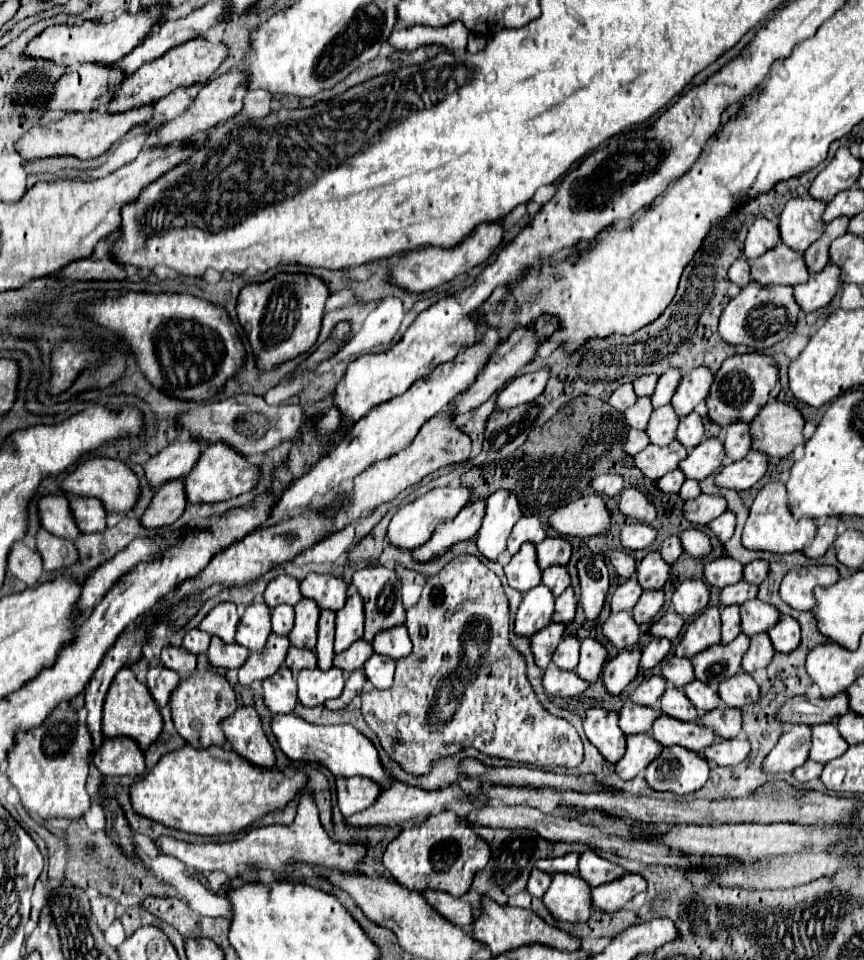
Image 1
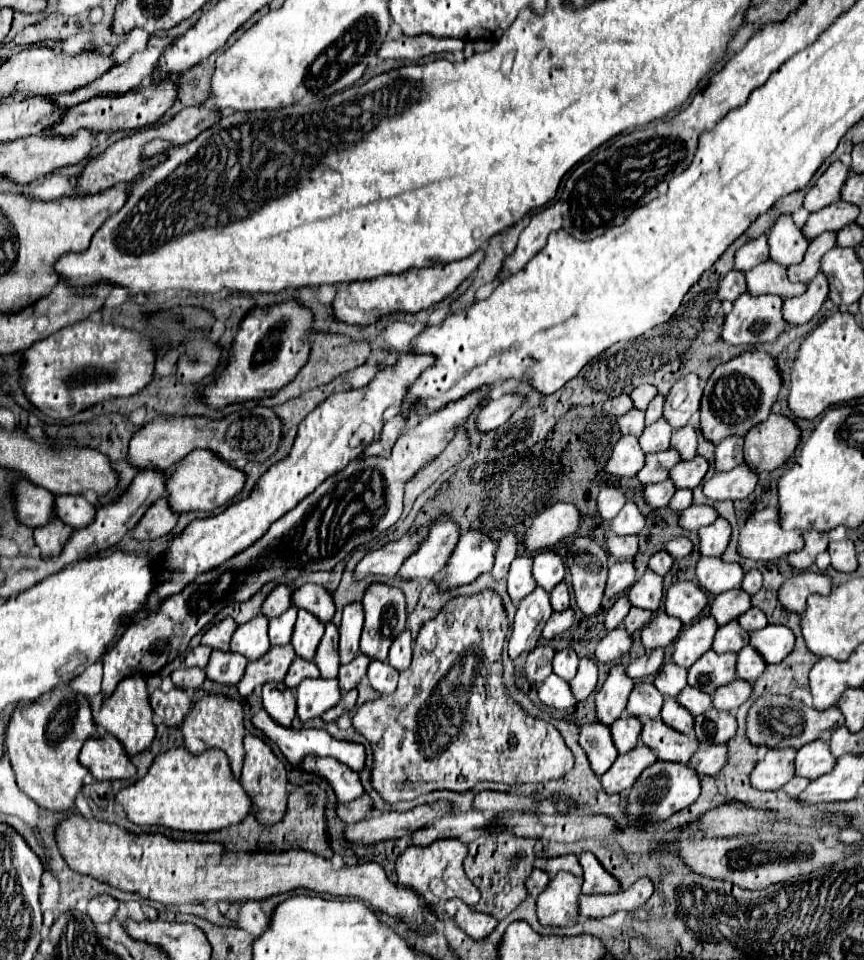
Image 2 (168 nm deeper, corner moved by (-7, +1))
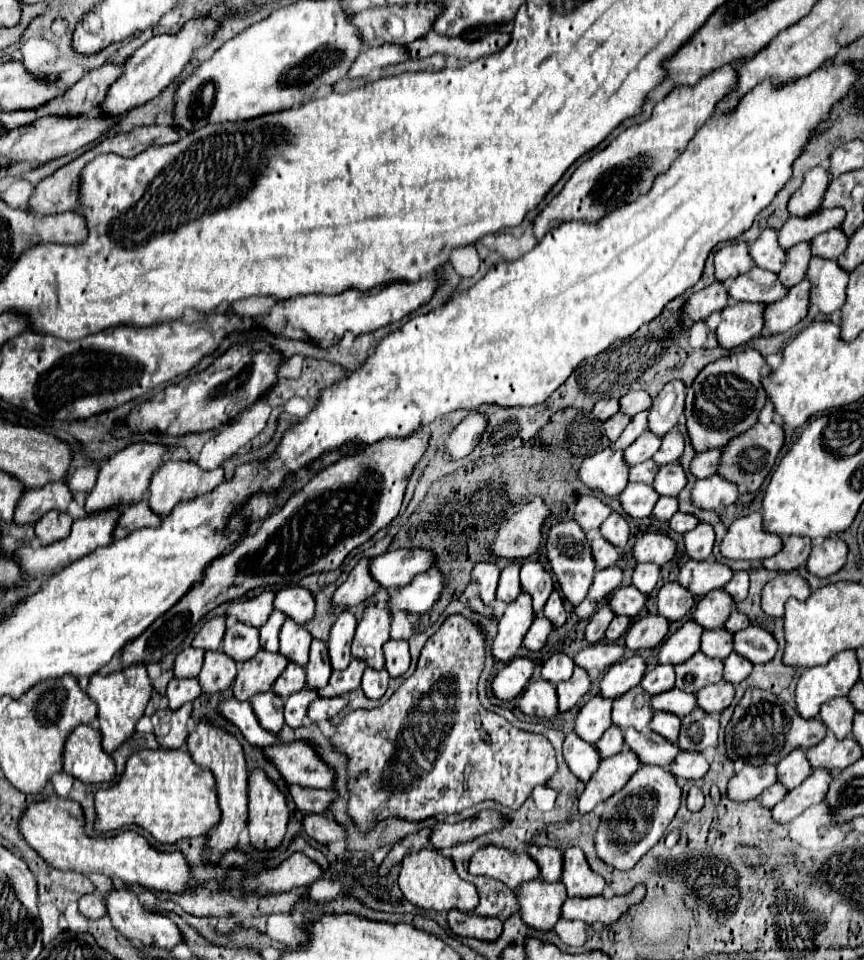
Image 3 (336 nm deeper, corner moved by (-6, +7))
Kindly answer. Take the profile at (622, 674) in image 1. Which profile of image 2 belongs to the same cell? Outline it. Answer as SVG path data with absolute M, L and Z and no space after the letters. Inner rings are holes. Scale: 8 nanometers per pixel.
M614 665L606 683L596 693L596 719L602 725L612 725L622 717L628 693L632 691L632 681L624 677L624 665Z

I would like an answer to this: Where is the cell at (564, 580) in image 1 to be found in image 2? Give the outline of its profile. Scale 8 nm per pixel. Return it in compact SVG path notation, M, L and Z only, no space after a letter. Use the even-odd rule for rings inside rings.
M562 581L560 585L556 585L556 589L550 593L550 603L552 603L552 611L564 611L570 605L570 595L568 595L568 587Z

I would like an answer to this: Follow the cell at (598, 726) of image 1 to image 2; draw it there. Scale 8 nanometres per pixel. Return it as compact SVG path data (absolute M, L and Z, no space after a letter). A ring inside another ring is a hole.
M596 723L582 725L578 743L588 757L592 773L598 777L604 775L610 769L612 761L616 761L618 757L616 749L612 749L612 735L608 733L608 729L604 729L604 725Z

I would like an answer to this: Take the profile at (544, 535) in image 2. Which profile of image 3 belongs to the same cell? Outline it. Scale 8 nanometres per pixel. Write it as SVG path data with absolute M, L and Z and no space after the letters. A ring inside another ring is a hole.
M535 497L527 503L519 513L515 513L509 521L505 521L491 545L497 557L509 559L525 559L533 555L541 545L543 523L551 515L551 507Z

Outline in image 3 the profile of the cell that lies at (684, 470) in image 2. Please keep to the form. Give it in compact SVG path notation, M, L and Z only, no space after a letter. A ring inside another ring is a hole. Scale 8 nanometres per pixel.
M679 461L661 467L653 481L653 487L659 495L673 495L673 497L677 497L685 485L687 485L687 475Z

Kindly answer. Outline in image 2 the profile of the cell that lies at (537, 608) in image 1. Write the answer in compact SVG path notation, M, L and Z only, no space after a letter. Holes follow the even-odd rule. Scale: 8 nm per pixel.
M534 589L528 597L518 603L518 611L514 615L512 635L508 641L508 657L516 659L522 653L528 653L540 641L542 627L552 615L550 595L542 589Z

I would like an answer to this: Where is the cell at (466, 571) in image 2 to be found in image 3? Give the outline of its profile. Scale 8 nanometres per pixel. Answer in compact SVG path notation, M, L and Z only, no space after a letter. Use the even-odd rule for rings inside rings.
M431 567L429 571L417 575L409 585L401 587L389 599L389 609L395 611L413 611L425 613L429 611L443 593L443 575Z

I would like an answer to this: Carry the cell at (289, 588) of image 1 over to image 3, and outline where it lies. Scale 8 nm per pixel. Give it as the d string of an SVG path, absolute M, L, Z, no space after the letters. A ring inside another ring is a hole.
M263 591L253 599L231 603L231 607L227 609L227 615L235 615L241 623L261 627L273 611L273 599L275 599L273 591Z

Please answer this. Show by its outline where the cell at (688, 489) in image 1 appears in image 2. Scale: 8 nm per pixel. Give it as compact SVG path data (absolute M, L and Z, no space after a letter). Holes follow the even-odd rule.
M678 489L670 501L670 509L676 513L682 513L684 509L688 509L692 505L692 491L690 489Z

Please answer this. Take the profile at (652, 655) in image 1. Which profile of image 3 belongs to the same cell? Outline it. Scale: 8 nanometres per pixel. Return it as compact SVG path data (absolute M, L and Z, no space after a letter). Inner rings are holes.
M633 655L629 659L623 659L623 661L611 665L601 681L599 693L603 697L611 697L611 699L623 695L631 687L639 685L639 681L643 679L645 667L647 665L645 665L645 659L641 655Z

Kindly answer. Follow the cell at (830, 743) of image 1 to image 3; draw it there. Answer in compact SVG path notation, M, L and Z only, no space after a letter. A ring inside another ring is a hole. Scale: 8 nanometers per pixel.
M797 747L795 751L791 751L777 765L779 781L787 789L795 789L797 785L801 785L807 779L807 775L811 775L811 771L813 771L813 767L811 767L811 763L807 763L807 751L803 747Z

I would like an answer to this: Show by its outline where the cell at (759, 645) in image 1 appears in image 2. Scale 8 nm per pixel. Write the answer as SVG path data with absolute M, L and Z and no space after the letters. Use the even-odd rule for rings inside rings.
M746 645L738 653L738 661L736 661L736 675L738 675L738 679L754 683L760 677L760 673L764 673L764 669L766 669L766 665L764 665L762 657L750 645Z

